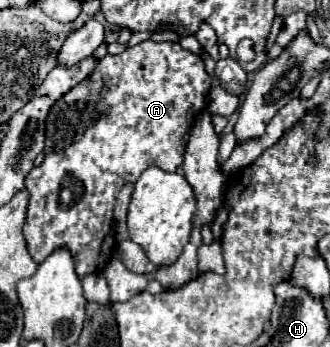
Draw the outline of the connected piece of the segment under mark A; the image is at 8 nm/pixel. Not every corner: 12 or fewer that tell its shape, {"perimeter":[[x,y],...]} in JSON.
{"perimeter":[[145,40],[51,106],[25,178],[37,264],[113,254],[113,204],[179,170],[213,78]]}

